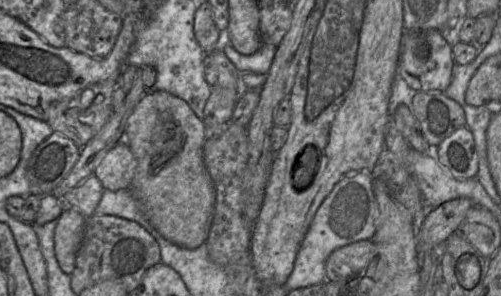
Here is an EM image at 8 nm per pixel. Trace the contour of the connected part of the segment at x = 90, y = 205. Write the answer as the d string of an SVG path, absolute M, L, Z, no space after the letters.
M93 174L67 192L63 196L63 202L67 207L74 208L89 218L94 215L104 190L101 182Z

